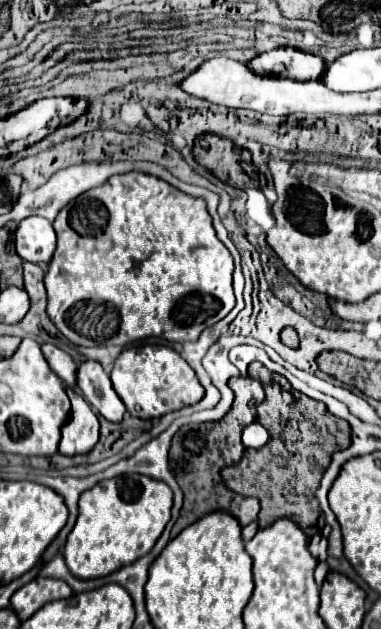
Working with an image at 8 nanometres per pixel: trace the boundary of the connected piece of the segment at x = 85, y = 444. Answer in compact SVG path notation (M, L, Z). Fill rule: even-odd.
M68 388L68 396L72 400L72 412L66 426L62 426L62 440L58 452L64 456L86 454L98 442L100 424L90 404L80 394Z

